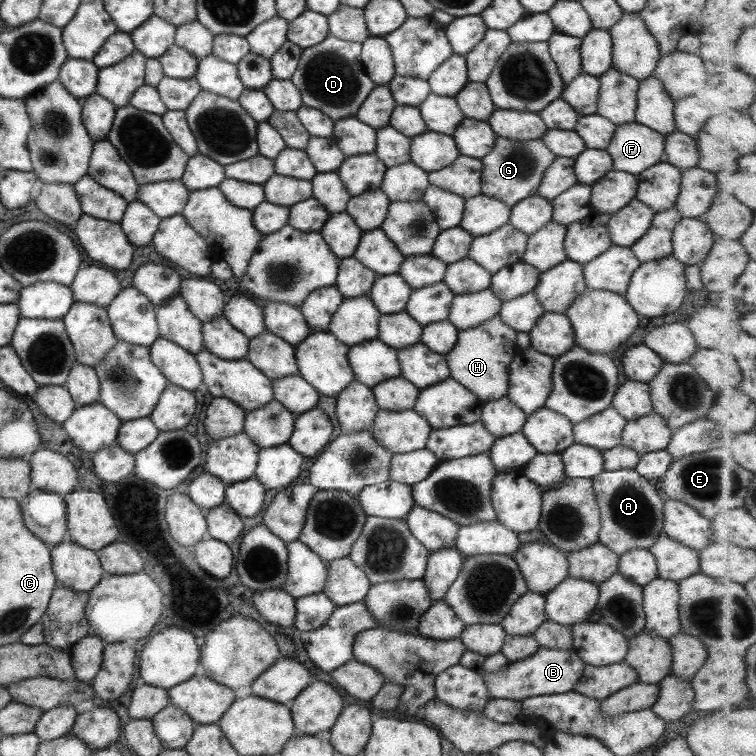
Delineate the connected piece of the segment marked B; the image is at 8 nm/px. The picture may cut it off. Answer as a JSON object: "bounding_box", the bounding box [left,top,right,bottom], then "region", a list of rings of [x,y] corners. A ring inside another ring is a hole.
{"bounding_box":[481,646,584,702],"region":[[[538,646],[532,655],[508,663],[506,667],[495,673],[481,675],[487,688],[487,694],[491,699],[502,698],[521,702],[529,697],[573,691],[577,679],[583,672],[584,665],[584,662],[573,650],[549,649]]]}

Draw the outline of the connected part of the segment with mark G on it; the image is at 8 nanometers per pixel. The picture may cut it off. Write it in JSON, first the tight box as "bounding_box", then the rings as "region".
{"bounding_box":[480,136,555,207],"region":[[[496,136],[493,148],[480,158],[482,164],[480,193],[510,207],[524,198],[535,196],[545,168],[555,157],[541,139],[517,141]]]}

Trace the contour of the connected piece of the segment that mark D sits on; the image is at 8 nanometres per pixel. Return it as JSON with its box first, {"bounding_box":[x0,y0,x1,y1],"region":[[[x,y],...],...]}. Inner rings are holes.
{"bounding_box":[289,34,375,122],"region":[[[329,34],[319,44],[302,49],[289,81],[299,91],[303,105],[319,110],[333,122],[355,117],[359,105],[375,85],[358,59],[360,50],[360,42],[344,41]]]}

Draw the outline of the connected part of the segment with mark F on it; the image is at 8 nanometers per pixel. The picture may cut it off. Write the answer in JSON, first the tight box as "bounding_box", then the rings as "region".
{"bounding_box":[607,121,665,175],"region":[[[635,121],[616,125],[611,142],[607,145],[607,154],[612,160],[612,169],[627,174],[638,175],[642,170],[649,168],[663,160],[665,136],[637,124]]]}

